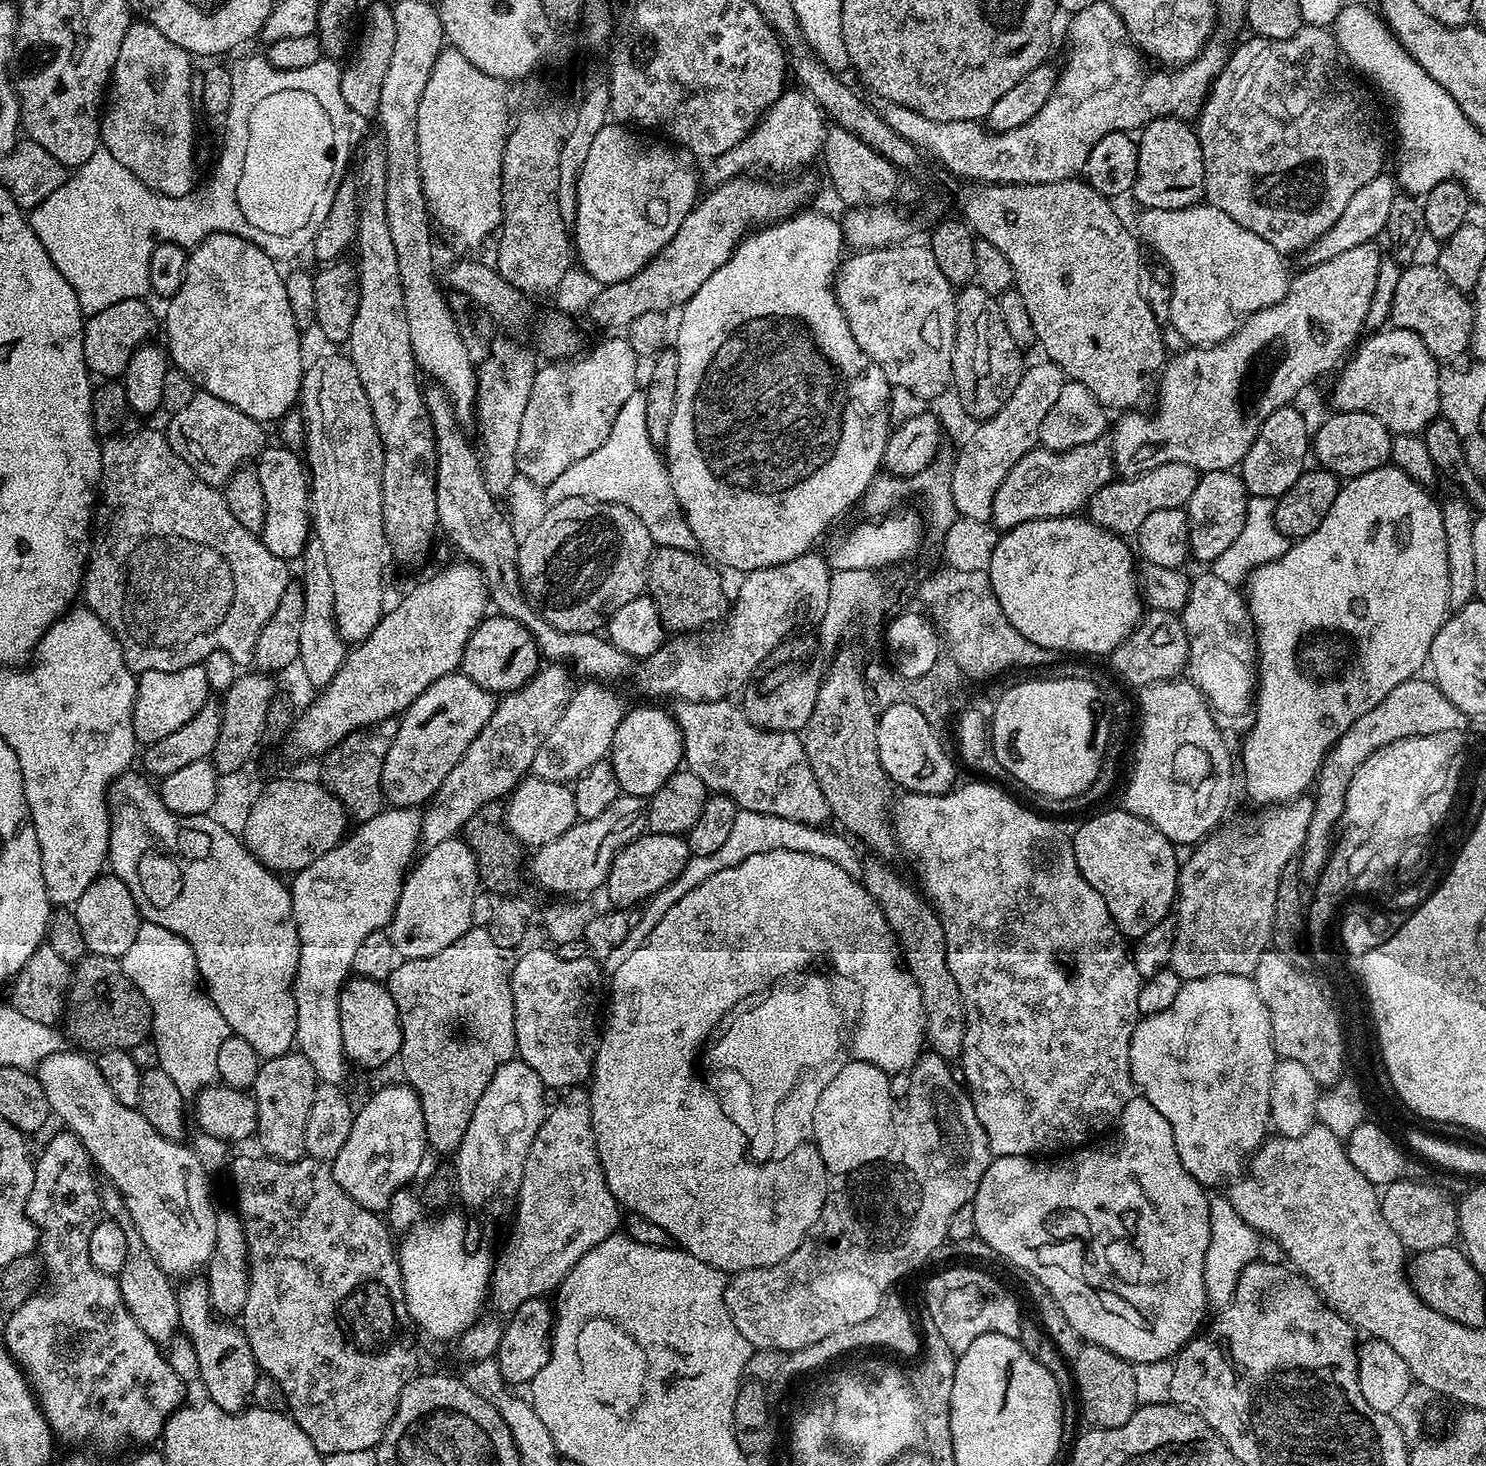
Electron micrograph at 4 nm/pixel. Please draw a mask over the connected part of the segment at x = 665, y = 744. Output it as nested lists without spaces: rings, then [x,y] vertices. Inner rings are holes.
[[[636,708],[625,711],[614,734],[610,759],[618,774],[620,791],[626,796],[650,798],[681,767],[684,743],[675,715],[660,708]]]

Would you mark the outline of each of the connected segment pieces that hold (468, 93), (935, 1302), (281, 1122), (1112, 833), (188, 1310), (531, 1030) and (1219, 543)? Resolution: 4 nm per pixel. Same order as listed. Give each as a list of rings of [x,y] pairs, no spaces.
[[[445,50],[440,53],[440,57],[436,59],[434,62],[434,70],[430,74],[430,82],[426,82],[426,90],[422,94],[422,102],[418,102],[418,122],[416,123],[416,146],[418,152],[418,162],[420,163],[420,181],[422,182],[422,186],[424,187],[424,197],[428,200],[428,211],[430,213],[431,219],[433,221],[436,220],[440,223],[440,228],[445,232],[446,235],[449,236],[450,239],[453,240],[456,244],[461,244],[464,248],[476,248],[480,243],[483,242],[484,239],[487,238],[488,235],[495,233],[497,229],[501,227],[502,224],[502,181],[500,179],[500,175],[502,174],[502,170],[504,169],[504,142],[508,139],[508,134],[510,131],[510,120],[508,124],[508,100],[504,97],[504,88],[506,88],[505,81],[499,80],[497,76],[490,75],[483,67],[480,68],[476,64],[471,64],[470,61],[467,60],[465,53],[460,50]]]
[[[948,1268],[928,1280],[924,1288],[924,1304],[928,1307],[927,1319],[938,1326],[938,1334],[954,1353],[962,1353],[982,1334],[1002,1334],[1019,1337],[1020,1304],[995,1280],[976,1268]]]
[[[293,1050],[264,1060],[251,1086],[251,1095],[256,1097],[258,1106],[258,1126],[256,1136],[263,1155],[274,1160],[305,1159],[306,1118],[310,1118],[310,1106],[314,1103],[314,1090],[317,1086],[316,1071],[298,1050]]]
[[[1119,811],[1100,812],[1090,817],[1077,832],[1071,833],[1072,849],[1082,878],[1102,894],[1102,902],[1106,902],[1106,910],[1110,910],[1110,918],[1116,923],[1117,930],[1125,938],[1135,938],[1146,934],[1146,930],[1154,930],[1154,926],[1173,911],[1181,861],[1176,860],[1177,845],[1168,840],[1162,830],[1150,826],[1150,822],[1138,818],[1133,812]]]
[[[192,1278],[184,1289],[176,1293],[182,1332],[192,1339],[192,1352],[196,1355],[196,1368],[204,1383],[204,1392],[211,1403],[227,1412],[242,1412],[253,1399],[252,1391],[258,1377],[256,1359],[250,1350],[243,1327],[239,1323],[217,1318],[212,1310],[208,1285],[203,1279]]]
[[[548,946],[529,952],[520,952],[515,957],[512,966],[512,1001],[514,1002],[516,1050],[519,1059],[524,1060],[526,1066],[534,1070],[534,1074],[538,1074],[545,1089],[579,1088],[591,1077],[598,1043],[596,1019],[599,1016],[601,1019],[602,1016],[600,976],[602,977],[602,968],[595,959],[585,955],[566,962],[566,958],[558,958],[556,951]]]
[[[1214,470],[1201,475],[1198,486],[1194,486],[1194,494],[1190,494],[1190,502],[1186,506],[1188,513],[1188,550],[1191,559],[1201,560],[1204,566],[1223,554],[1246,523],[1248,509],[1248,491],[1244,480],[1236,470]]]

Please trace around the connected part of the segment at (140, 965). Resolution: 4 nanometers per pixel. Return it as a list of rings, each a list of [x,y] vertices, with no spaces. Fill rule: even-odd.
[[[141,923],[138,934],[134,938],[134,943],[130,945],[130,950],[119,957],[120,967],[124,969],[126,978],[146,998],[146,1002],[152,1011],[152,1035],[151,1043],[156,1043],[156,1060],[155,1063],[166,1074],[170,1074],[170,1079],[174,1086],[185,1098],[195,1097],[196,1093],[208,1087],[210,1084],[217,1083],[218,1050],[230,1035],[226,1018],[218,1014],[218,1006],[210,999],[207,991],[202,987],[200,971],[196,969],[196,959],[194,950],[178,934],[166,930],[157,924]]]

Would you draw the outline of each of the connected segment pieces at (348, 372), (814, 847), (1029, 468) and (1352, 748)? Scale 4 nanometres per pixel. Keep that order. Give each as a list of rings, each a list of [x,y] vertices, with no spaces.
[[[340,354],[340,356],[324,356],[321,360],[316,360],[307,365],[304,369],[304,381],[300,383],[300,398],[298,401],[299,411],[302,413],[304,418],[304,447],[303,451],[308,452],[306,455],[306,471],[310,477],[310,520],[314,525],[314,535],[322,542],[322,550],[326,550],[326,562],[330,566],[330,579],[334,586],[334,614],[336,615],[336,628],[340,632],[340,637],[346,642],[361,642],[371,634],[371,632],[378,626],[378,622],[383,618],[386,611],[386,603],[384,604],[384,556],[386,560],[386,553],[388,552],[388,539],[384,533],[384,519],[382,518],[382,470],[384,469],[384,447],[380,441],[380,435],[378,430],[374,426],[374,414],[370,410],[370,402],[366,398],[366,390],[362,386],[362,378],[358,378],[358,370],[354,370],[352,361],[348,359],[347,355]]]
[[[737,811],[734,827],[731,828],[730,838],[726,838],[726,843],[712,856],[692,856],[688,865],[685,866],[684,872],[678,874],[678,878],[674,878],[674,882],[670,882],[670,886],[658,890],[658,894],[651,896],[639,909],[636,925],[630,930],[630,934],[626,934],[624,941],[602,961],[603,971],[608,974],[616,972],[618,966],[622,966],[622,962],[626,962],[626,958],[630,958],[630,954],[634,954],[634,950],[638,950],[638,946],[642,946],[642,942],[648,937],[650,930],[654,930],[654,926],[658,926],[658,922],[662,922],[662,914],[666,914],[666,910],[670,910],[670,906],[674,906],[674,902],[678,902],[678,898],[684,898],[686,894],[690,894],[690,890],[694,890],[694,886],[698,886],[698,882],[710,878],[710,874],[718,874],[718,870],[738,866],[738,862],[750,858],[752,854],[766,854],[770,850],[794,850],[798,854],[826,858],[830,862],[834,862],[834,866],[840,866],[846,872],[859,873],[862,860],[861,857],[856,857],[855,850],[848,844],[824,844],[827,840],[827,834],[820,828],[810,828],[804,824],[790,822],[786,818],[757,816],[754,812]]]
[[[1103,439],[1065,452],[1055,452],[1039,446],[1034,447],[1026,454],[1022,454],[1022,458],[1018,458],[1018,462],[1014,462],[1010,474],[1006,474],[1006,478],[1002,478],[1002,486],[998,486],[998,490],[994,494],[991,523],[997,524],[1000,530],[1007,530],[1022,522],[1048,520],[1051,516],[1070,516],[1079,513],[1098,489],[1105,488],[1106,485],[1113,483],[1113,480],[1112,446]]]
[[[1413,678],[1394,686],[1374,710],[1366,710],[1362,718],[1338,738],[1333,748],[1328,749],[1324,763],[1320,765],[1319,773],[1314,781],[1314,807],[1308,830],[1309,841],[1324,840],[1336,826],[1341,823],[1341,816],[1346,807],[1347,790],[1351,779],[1363,768],[1366,758],[1375,751],[1382,750],[1400,739],[1414,739],[1443,734],[1448,730],[1468,732],[1468,715],[1458,710],[1446,694],[1431,679]]]

